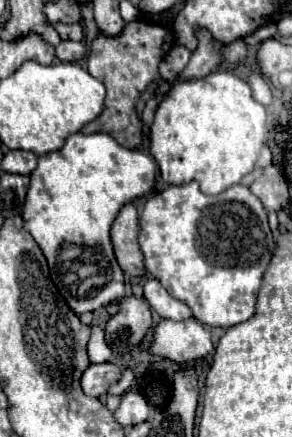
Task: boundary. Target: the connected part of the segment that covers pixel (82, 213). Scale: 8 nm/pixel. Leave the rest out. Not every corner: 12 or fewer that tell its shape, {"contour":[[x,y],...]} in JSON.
{"contour":[[108,134],[38,158],[22,212],[74,314],[124,298],[110,224],[156,162]]}

